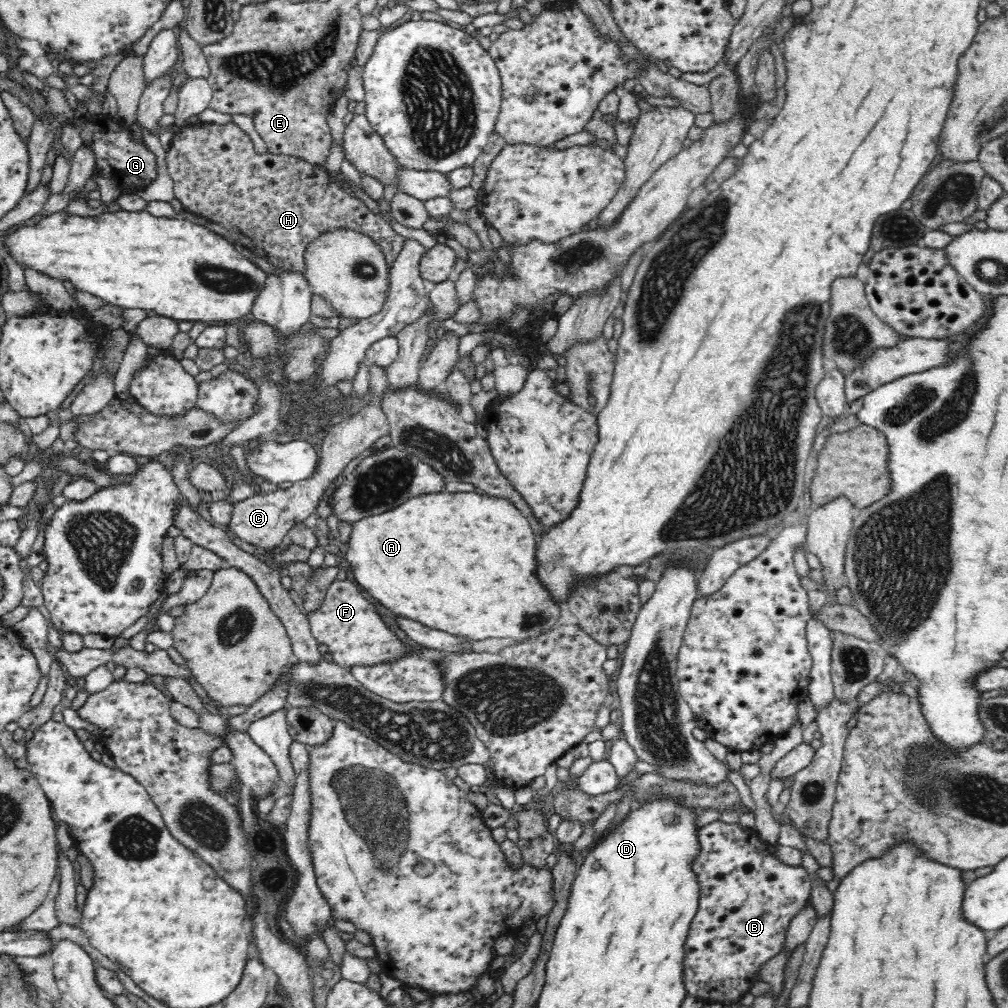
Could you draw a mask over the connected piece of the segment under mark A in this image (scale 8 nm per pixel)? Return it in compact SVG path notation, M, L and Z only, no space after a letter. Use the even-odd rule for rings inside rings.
M471 490L470 492L439 492L426 494L426 496L418 496L418 498L410 498L408 502L404 502L402 506L388 510L384 514L372 516L372 518L362 518L352 525L352 534L347 543L346 560L350 566L354 568L353 573L356 583L360 589L364 589L370 593L370 596L376 598L382 606L386 606L388 610L400 614L402 618L410 618L416 620L428 628L434 630L442 630L454 636L464 636L468 640L484 640L484 638L514 638L514 640L528 640L533 636L538 636L552 630L558 626L560 618L560 606L554 606L554 602L550 602L550 594L546 594L546 590L542 590L542 586L538 586L538 578L534 578L534 554L536 554L536 536L528 524L528 520L522 516L522 512L510 504L509 500L500 497L494 497L481 492Z

